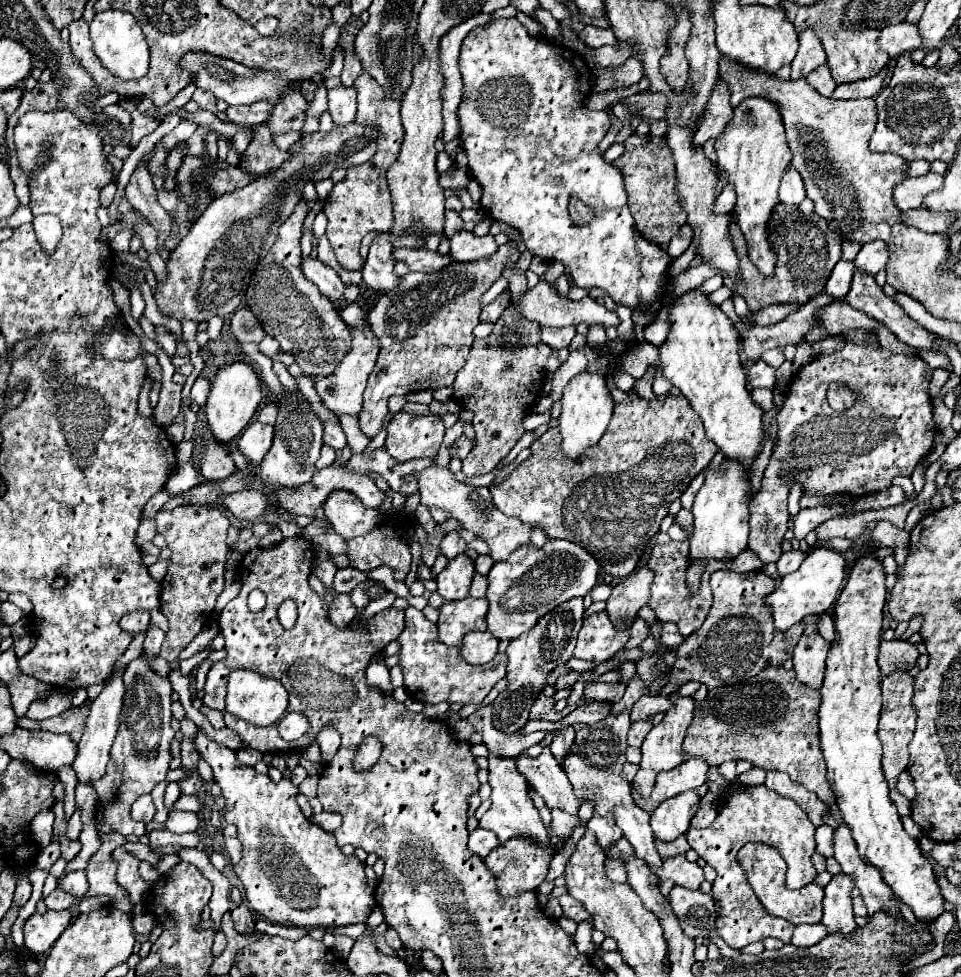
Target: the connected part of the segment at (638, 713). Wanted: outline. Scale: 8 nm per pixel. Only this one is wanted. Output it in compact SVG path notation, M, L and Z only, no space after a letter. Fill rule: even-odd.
M641 696L635 704L633 704L633 714L631 720L647 720L657 712L665 712L673 706L673 700L665 698L665 696Z

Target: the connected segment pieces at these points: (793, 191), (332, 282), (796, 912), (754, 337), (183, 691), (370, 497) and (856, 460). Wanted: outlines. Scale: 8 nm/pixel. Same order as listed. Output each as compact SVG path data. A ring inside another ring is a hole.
M789 168L781 180L779 200L789 206L799 206L805 198L807 196L805 196L805 188L803 188L803 180L801 180L799 172L795 168Z
M305 256L301 262L301 272L305 274L307 280L311 280L321 294L329 296L329 300L339 300L339 298L347 298L349 302L355 302L359 288L357 286L343 286L341 278L337 276L337 272L329 266L325 266L319 258L315 256Z
M761 842L745 844L739 850L739 864L747 876L747 882L751 884L753 892L763 904L765 910L769 910L773 916L781 916L789 922L797 924L817 924L821 922L821 912L823 912L823 888L819 884L812 882L798 890L790 890L785 886L785 873L787 864L777 852L777 848L761 844Z
M823 292L811 298L807 304L803 304L803 308L799 308L797 312L791 312L785 320L777 324L753 326L747 334L743 334L743 352L747 360L757 362L761 352L769 348L799 344L809 330L817 328L817 324L813 324L813 312L817 312L817 308L823 308L825 304L833 304L833 300L835 296L829 296L827 292Z
M175 670L175 672L169 674L169 680L171 680L171 684L173 684L173 690L179 694L179 702L183 704L183 708L189 710L191 698L187 698L187 678L183 678L181 672Z
M331 464L327 468L321 468L313 474L313 480L309 480L309 484L301 484L301 488L283 488L281 492L277 492L277 502L279 502L279 508L287 510L287 512L293 512L295 516L307 516L307 518L315 518L317 514L317 508L319 504L323 504L323 500L329 496L331 490L335 488L343 488L343 490L351 490L353 494L357 494L361 498L361 502L367 506L367 508L379 508L381 502L385 500L385 494L375 486L375 482L365 476L365 474L359 474L359 472L353 472L353 470L347 470L345 464Z
M845 340L841 350L833 354L819 354L813 362L803 366L785 396L781 412L777 414L779 444L765 468L761 490L751 498L751 532L749 550L753 550L765 564L777 562L781 556L781 542L787 532L787 494L793 482L801 482L803 490L811 494L851 494L865 496L891 486L895 476L911 476L917 462L921 462L933 448L937 428L933 422L931 394L929 394L929 366L919 356L895 354L873 344L855 344ZM831 382L847 384L855 390L857 400L851 408L837 412L827 404L827 388Z

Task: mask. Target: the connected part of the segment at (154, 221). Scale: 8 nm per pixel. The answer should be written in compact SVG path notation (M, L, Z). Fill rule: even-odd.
M145 154L143 160L139 162L137 170L133 172L133 176L127 184L127 190L125 190L127 200L137 212L141 212L151 222L151 226L157 232L165 232L169 238L173 238L177 232L177 226L173 224L169 212L165 212L165 208L157 202L157 190L155 190L151 174L147 170L149 158L151 158L151 154Z

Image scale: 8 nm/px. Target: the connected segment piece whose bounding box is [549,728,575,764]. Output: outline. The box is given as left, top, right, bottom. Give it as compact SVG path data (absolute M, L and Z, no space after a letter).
M565 728L565 732L561 732L561 734L557 734L557 736L553 738L549 750L553 750L555 760L557 760L559 764L563 764L563 760L571 754L573 740L575 740L575 732L573 732L571 728Z

